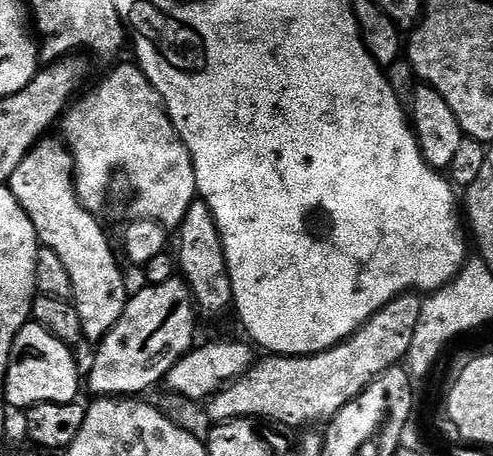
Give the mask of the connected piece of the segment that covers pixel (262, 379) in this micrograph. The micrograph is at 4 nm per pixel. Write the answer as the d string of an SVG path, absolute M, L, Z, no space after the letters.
M412 291L403 293L399 297L394 297L388 305L381 311L377 311L377 315L373 315L353 336L347 337L339 345L334 345L331 349L325 350L324 353L313 353L305 357L284 357L282 355L267 355L264 356L264 361L256 360L247 372L241 374L238 379L231 382L230 385L223 386L218 393L214 393L206 402L205 408L212 422L222 423L224 421L236 421L239 417L265 417L268 421L278 421L279 424L288 427L296 427L295 425L307 424L311 427L314 421L326 423L335 417L341 410L347 406L350 401L355 401L364 393L376 379L385 371L396 368L400 363L406 362L407 352L409 347L413 347L413 335L417 335L417 323L421 319L421 307L423 306L424 298L418 292Z

